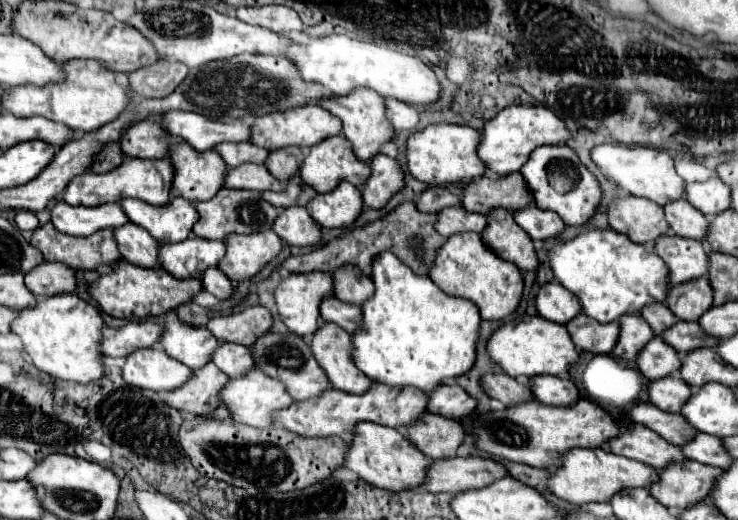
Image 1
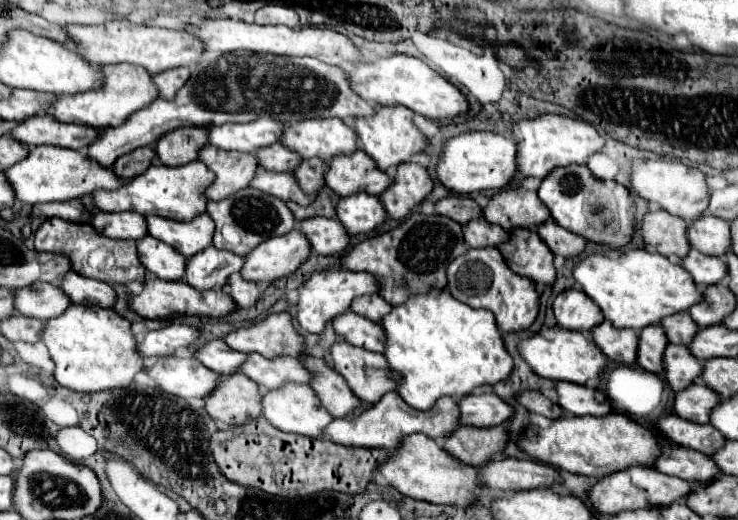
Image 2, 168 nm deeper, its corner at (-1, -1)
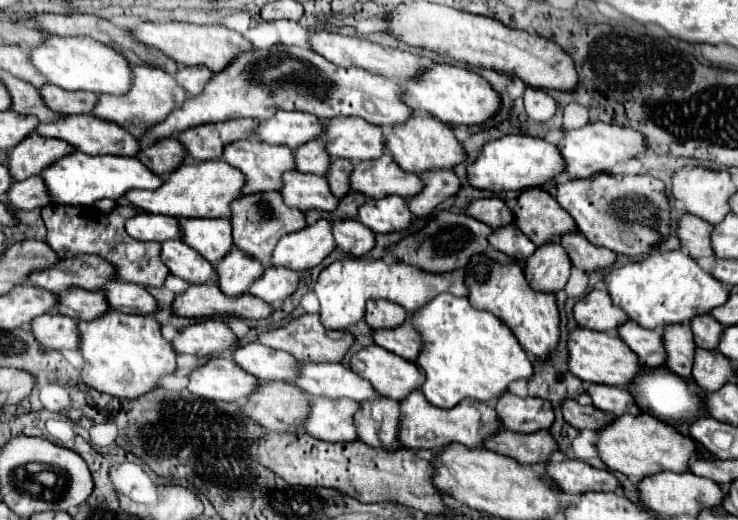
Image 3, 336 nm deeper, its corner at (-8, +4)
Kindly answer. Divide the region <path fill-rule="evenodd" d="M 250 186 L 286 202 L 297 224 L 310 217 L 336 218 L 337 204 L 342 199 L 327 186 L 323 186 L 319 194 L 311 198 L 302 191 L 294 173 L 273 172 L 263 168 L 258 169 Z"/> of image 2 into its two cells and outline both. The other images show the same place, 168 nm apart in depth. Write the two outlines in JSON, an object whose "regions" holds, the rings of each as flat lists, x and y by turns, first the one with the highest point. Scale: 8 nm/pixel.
{"regions":[[[260,168,250,186,284,202,293,202,301,206,312,203,312,198,302,191,294,173,273,172]],[[323,186,319,194,312,197,311,205,301,206,293,202,286,202,286,204,292,211,296,223,299,224,301,220,310,219,310,217,336,218,337,204,340,199,342,199,340,195,329,190,329,187]]]}

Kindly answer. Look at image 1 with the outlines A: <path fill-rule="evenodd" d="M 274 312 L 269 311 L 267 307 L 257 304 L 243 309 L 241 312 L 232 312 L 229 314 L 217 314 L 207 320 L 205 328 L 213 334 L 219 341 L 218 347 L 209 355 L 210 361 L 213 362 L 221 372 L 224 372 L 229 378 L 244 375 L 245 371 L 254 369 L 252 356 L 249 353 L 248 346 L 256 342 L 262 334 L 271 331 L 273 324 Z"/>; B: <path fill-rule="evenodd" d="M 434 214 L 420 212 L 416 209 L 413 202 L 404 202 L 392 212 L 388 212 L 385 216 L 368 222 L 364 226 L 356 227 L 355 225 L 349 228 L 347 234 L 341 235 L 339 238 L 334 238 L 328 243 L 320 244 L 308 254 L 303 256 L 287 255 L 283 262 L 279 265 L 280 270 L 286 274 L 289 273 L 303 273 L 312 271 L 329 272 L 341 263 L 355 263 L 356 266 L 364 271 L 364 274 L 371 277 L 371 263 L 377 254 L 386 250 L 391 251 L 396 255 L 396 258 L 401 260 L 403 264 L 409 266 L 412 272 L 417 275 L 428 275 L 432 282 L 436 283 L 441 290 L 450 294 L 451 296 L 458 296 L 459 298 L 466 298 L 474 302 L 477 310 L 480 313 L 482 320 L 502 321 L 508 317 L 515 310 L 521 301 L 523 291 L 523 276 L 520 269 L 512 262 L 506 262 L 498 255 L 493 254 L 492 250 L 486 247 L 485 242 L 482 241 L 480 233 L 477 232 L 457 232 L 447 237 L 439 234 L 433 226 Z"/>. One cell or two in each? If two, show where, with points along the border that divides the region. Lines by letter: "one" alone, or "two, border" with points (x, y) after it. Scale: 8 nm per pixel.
A: two, border (219, 341), (232, 341), (246, 347)
B: two, border (445, 237), (434, 252), (427, 274)

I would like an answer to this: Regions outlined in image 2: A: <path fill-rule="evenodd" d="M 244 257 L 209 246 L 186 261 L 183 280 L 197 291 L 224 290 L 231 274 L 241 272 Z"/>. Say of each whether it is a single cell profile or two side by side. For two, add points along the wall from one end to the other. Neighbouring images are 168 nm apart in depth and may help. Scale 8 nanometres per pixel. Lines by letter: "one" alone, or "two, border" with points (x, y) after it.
A: one

